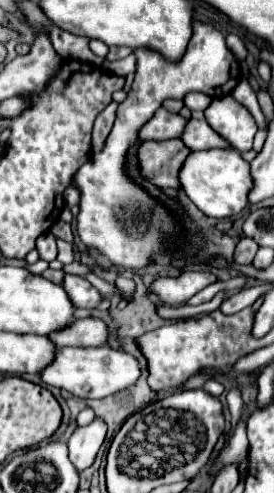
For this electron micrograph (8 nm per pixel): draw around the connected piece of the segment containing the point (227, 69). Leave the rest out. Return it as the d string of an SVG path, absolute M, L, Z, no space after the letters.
M194 22L192 44L178 64L166 62L154 50L136 50L136 78L128 92L128 98L118 106L116 122L104 148L92 154L90 160L74 174L74 184L80 188L80 212L78 212L78 234L88 248L96 248L112 264L140 270L154 264L156 256L172 252L178 256L188 246L188 234L174 210L164 202L148 194L130 172L126 170L128 152L138 144L138 130L154 116L166 98L180 100L188 92L204 92L210 98L222 98L240 82L238 58L226 48L224 36L208 26Z

